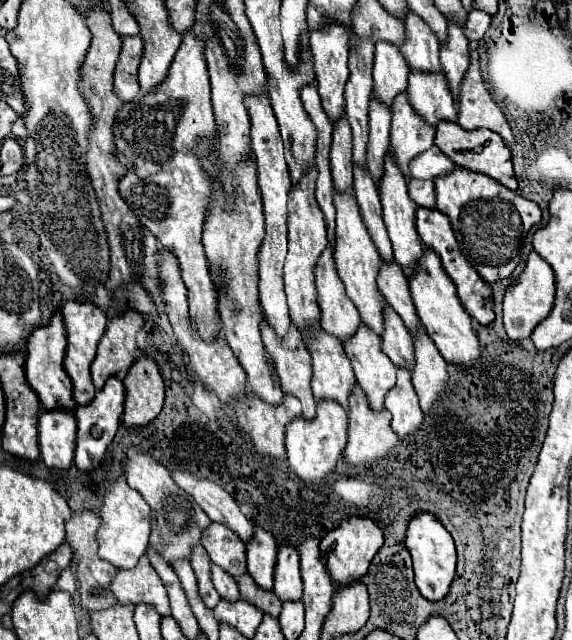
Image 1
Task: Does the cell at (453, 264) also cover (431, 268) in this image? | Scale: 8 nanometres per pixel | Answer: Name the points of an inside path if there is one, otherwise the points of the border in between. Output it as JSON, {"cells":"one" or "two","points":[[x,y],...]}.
{"cells":"two","points":[[425,247],[433,250],[440,257],[446,274],[456,285],[462,306],[464,306],[466,312],[468,312],[473,320]]}

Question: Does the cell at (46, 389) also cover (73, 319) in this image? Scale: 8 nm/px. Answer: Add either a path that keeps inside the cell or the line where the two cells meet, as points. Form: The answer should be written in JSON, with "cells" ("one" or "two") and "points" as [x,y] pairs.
{"cells":"two","points":[[60,311],[67,340],[63,365],[68,376],[71,378],[73,397],[77,406]]}

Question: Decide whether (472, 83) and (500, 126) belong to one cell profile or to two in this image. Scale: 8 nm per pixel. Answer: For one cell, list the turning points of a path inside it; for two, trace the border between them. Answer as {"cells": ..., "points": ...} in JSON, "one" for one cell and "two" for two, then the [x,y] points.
{"cells":"one","points":[[483,105]]}

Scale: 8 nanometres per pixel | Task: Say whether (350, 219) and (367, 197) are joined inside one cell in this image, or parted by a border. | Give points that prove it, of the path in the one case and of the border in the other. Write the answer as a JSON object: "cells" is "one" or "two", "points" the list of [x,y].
{"cells":"two","points":[[352,194],[356,197],[364,224],[383,261]]}

